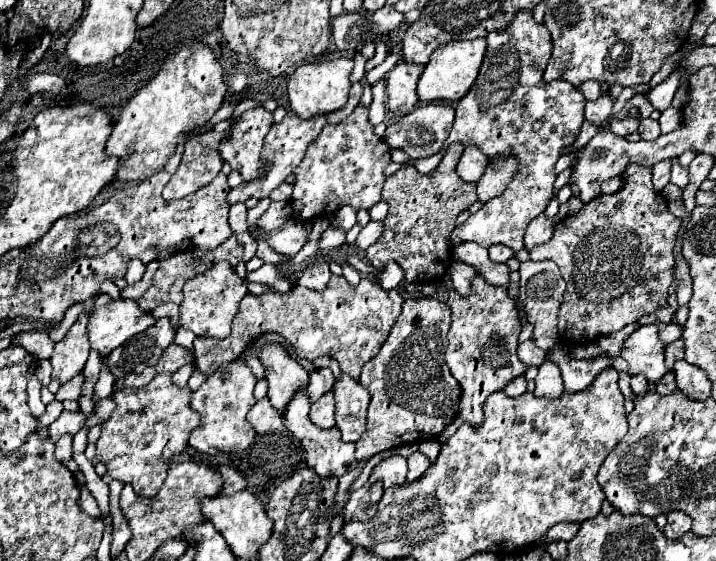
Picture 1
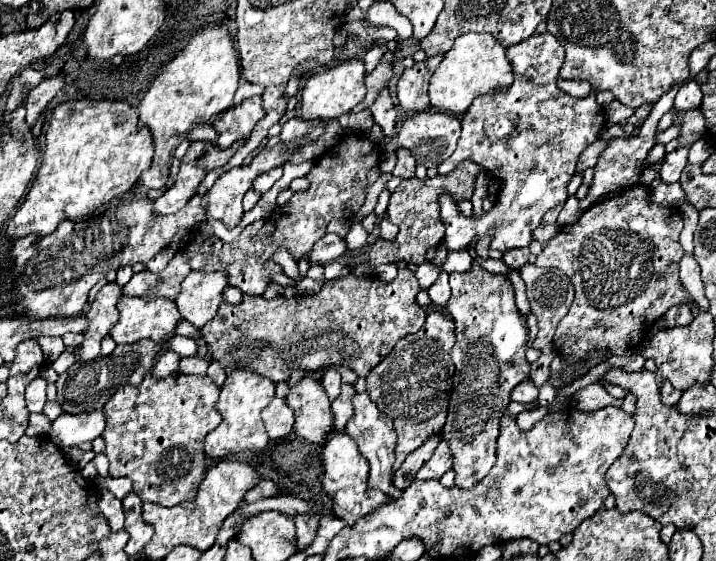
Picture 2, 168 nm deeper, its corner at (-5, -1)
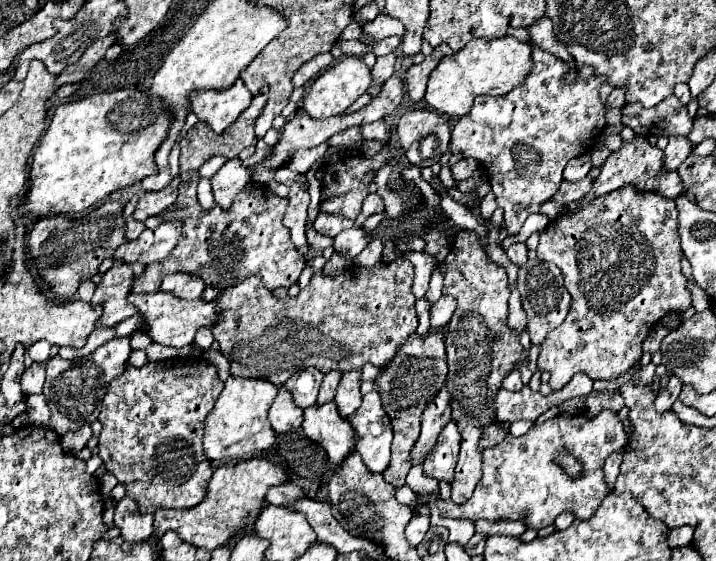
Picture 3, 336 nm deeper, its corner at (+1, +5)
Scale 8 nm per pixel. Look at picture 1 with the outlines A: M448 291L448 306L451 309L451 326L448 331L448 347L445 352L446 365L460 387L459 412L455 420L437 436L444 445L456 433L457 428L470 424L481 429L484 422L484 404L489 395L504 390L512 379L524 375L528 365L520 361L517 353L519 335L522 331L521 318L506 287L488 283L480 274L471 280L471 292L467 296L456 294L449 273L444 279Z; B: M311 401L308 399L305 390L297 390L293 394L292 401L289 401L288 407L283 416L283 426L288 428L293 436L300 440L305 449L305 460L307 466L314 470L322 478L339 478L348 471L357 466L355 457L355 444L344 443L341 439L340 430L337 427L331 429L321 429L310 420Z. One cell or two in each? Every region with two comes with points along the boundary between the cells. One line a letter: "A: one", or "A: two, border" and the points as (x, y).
A: one
B: one

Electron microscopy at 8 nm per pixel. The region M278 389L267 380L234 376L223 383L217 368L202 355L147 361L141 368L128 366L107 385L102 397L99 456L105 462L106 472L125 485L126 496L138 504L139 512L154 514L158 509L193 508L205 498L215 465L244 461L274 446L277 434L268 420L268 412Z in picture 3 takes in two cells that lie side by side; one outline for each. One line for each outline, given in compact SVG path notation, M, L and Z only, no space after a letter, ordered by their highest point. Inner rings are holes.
M193 354L188 358L171 358L157 362L147 361L147 364L141 366L141 368L128 366L119 377L116 377L107 385L98 417L99 423L102 424L102 430L98 434L99 456L105 462L106 472L113 474L119 483L125 485L126 496L138 504L139 512L154 514L158 509L189 509L203 501L209 480L213 476L215 464L211 463L205 456L202 440L206 431L206 418L223 391L223 387L224 383L219 379L217 368L213 364L209 364L202 355L194 357Z
M230 376L225 381L223 391L206 418L202 440L205 456L211 463L244 461L274 446L277 434L268 420L268 412L278 389L267 380Z

